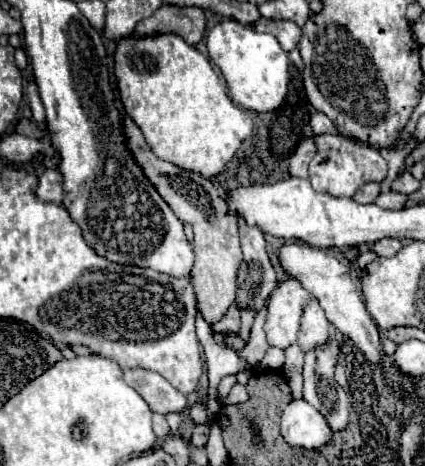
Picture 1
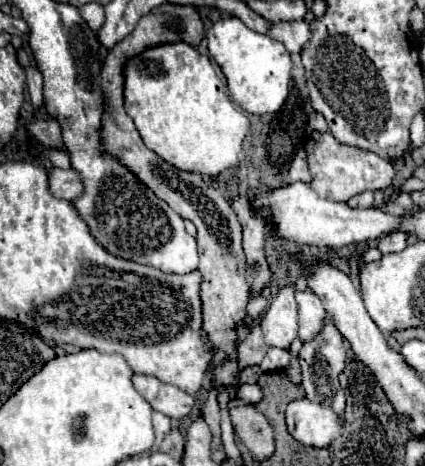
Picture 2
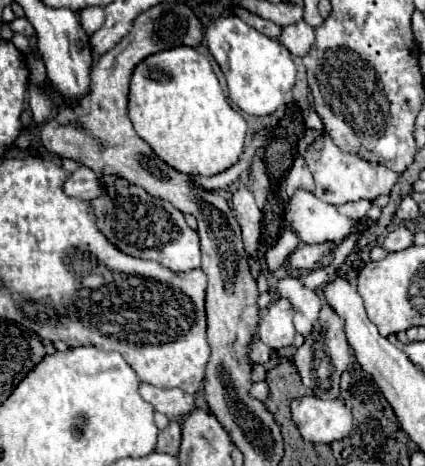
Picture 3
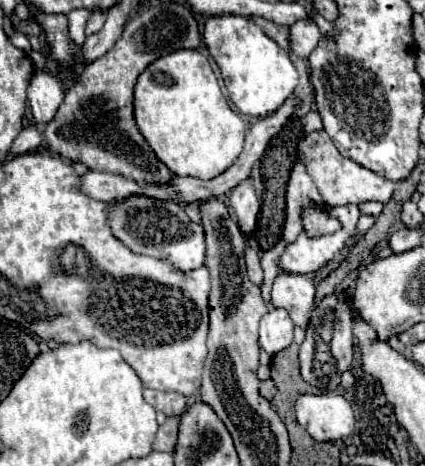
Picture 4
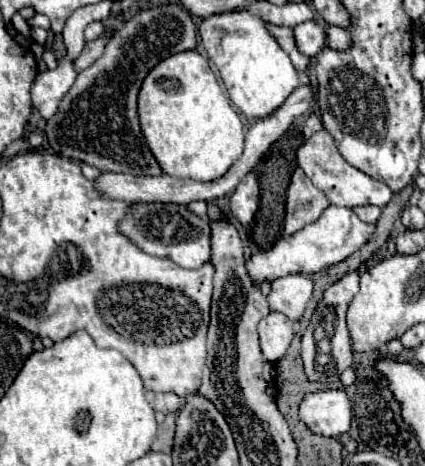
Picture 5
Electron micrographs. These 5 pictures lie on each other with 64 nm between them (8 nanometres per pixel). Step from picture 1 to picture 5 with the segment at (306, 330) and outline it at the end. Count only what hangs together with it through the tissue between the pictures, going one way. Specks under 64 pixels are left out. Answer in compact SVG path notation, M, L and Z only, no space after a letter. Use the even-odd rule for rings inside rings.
M288 274L272 282L268 304L272 312L282 312L290 320L300 320L312 296L312 278L308 274Z

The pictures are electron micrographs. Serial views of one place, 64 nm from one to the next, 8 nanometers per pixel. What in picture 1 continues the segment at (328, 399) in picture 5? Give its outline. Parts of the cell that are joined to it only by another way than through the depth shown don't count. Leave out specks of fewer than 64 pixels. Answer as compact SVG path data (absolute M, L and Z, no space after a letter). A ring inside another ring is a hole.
M292 400L282 412L282 436L286 438L286 442L290 446L304 446L304 448L320 450L322 446L328 444L332 430L330 430L328 420L324 418L324 414L320 410L312 408L306 400Z

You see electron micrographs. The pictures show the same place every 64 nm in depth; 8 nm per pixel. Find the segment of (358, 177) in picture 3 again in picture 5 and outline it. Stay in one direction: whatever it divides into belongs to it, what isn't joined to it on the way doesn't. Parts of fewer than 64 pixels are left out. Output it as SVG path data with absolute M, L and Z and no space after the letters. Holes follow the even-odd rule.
M320 130L316 134L312 134L304 146L300 146L298 150L298 166L306 172L306 176L314 182L314 186L318 186L330 200L330 204L334 206L386 206L388 200L392 198L392 190L380 182L380 180L372 180L370 176L366 176L364 172L360 172L358 168L352 168L338 152L332 136L326 130Z

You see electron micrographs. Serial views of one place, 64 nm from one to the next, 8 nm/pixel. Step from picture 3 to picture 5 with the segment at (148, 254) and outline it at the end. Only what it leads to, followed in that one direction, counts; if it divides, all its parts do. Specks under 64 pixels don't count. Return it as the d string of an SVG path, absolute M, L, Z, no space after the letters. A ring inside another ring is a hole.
M136 204L120 224L120 230L144 252L170 258L182 268L200 268L212 256L212 230L208 218L196 216L180 204Z

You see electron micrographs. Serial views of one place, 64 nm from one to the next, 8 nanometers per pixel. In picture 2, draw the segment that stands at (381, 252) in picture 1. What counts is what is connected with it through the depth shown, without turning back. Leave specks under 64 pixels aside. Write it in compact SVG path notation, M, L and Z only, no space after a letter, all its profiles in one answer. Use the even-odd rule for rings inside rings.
M390 232L378 242L378 248L380 248L382 254L390 254L390 252L404 250L406 244L408 244L408 234L406 232Z

